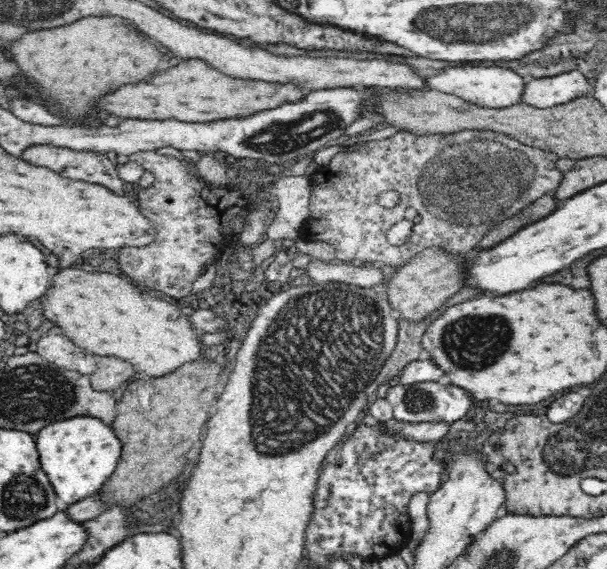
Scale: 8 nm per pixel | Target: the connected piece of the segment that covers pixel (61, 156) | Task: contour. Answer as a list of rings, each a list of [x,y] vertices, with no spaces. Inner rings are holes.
[[[48,142],[29,145],[21,152],[21,157],[33,165],[47,166],[61,176],[89,184],[105,185],[105,188],[119,197],[124,197],[133,191],[133,187],[128,186],[125,188],[124,182],[119,178],[119,174],[115,169],[115,164],[103,152],[69,149],[69,147],[57,146]]]

